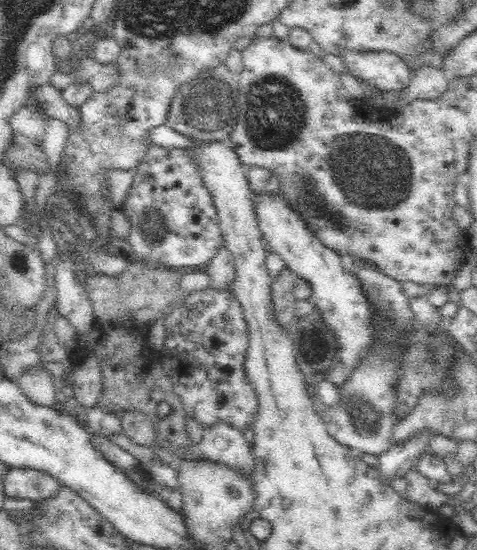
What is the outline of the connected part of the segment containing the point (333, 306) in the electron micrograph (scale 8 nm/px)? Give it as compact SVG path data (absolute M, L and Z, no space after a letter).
M278 187L273 193L251 189L250 198L262 238L272 248L271 250L286 262L286 267L294 271L298 277L308 279L309 285L312 285L311 302L316 302L325 321L328 321L336 331L339 351L332 369L329 370L333 373L329 373L330 377L326 384L330 387L335 386L349 375L349 369L355 365L359 353L371 343L371 332L367 324L369 306L359 290L359 282L353 276L353 272L345 266L345 261L339 257L337 250L321 241Z

